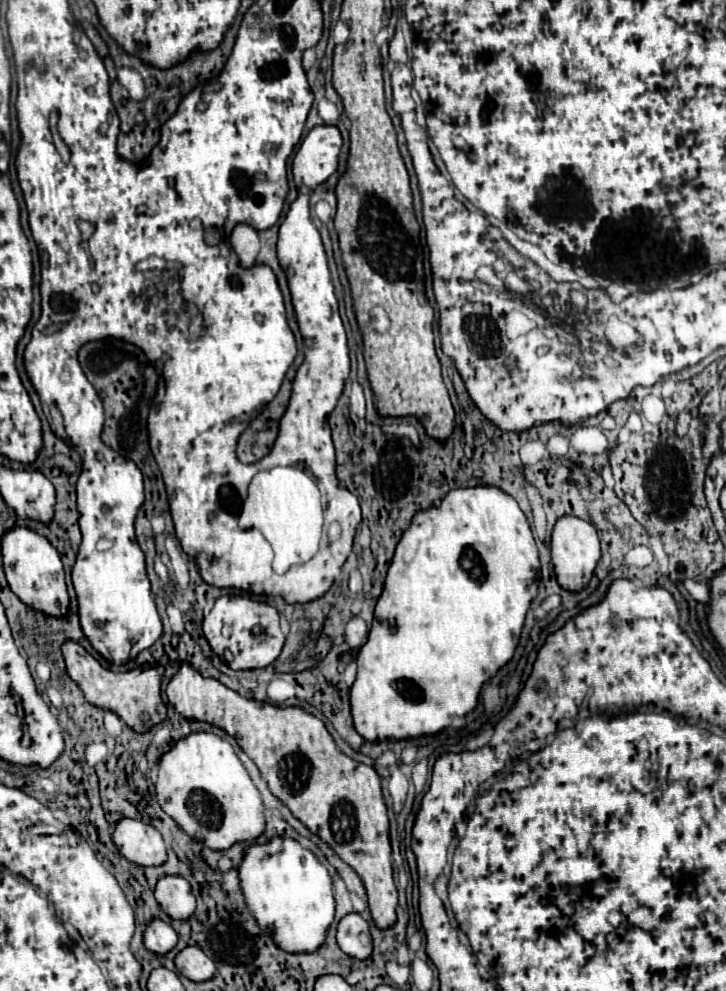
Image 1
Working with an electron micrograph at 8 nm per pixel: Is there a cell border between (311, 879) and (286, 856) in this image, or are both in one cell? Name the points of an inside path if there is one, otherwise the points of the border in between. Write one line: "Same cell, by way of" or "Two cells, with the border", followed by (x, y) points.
Same cell, by way of (307, 883)

